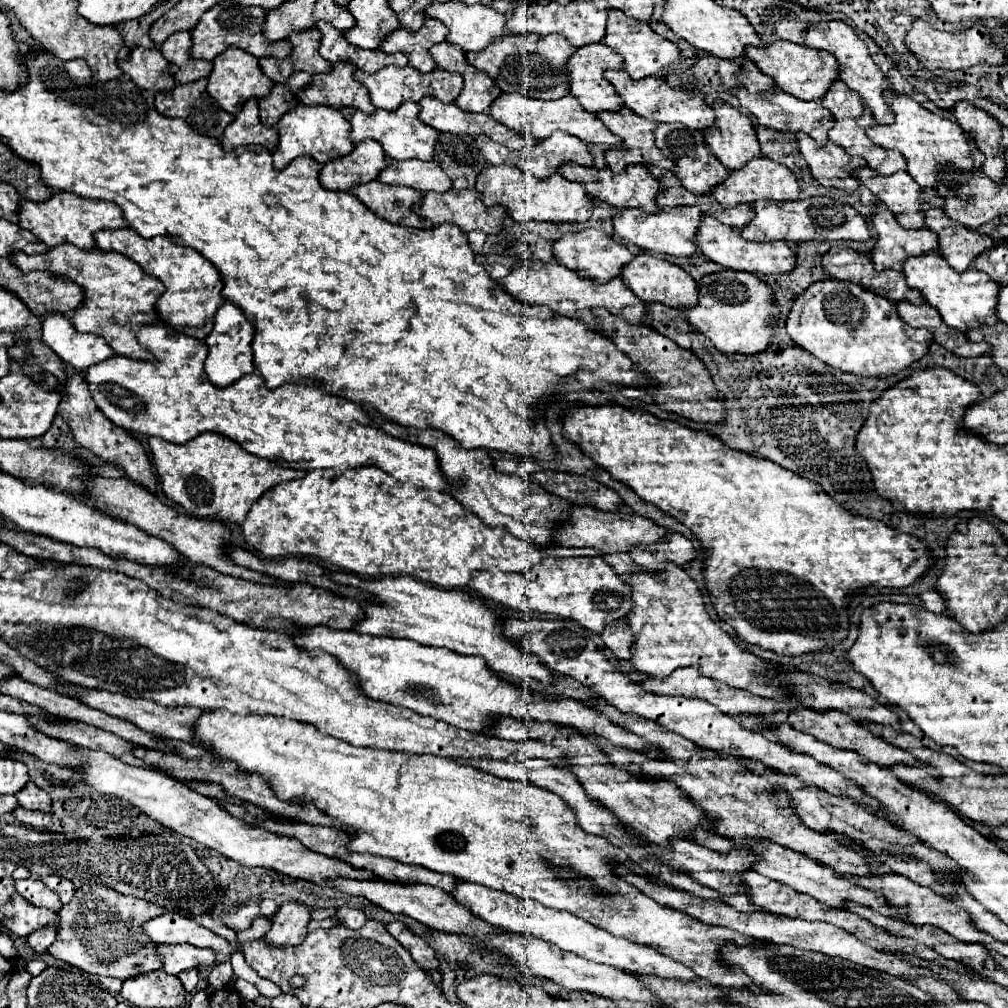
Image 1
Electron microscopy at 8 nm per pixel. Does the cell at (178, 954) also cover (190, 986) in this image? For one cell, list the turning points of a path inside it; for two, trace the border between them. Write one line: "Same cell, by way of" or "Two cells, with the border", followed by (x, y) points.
Two cells, with the border (177, 976), (179, 973), (182, 973), (183, 971), (188, 971), (194, 968), (202, 970)

